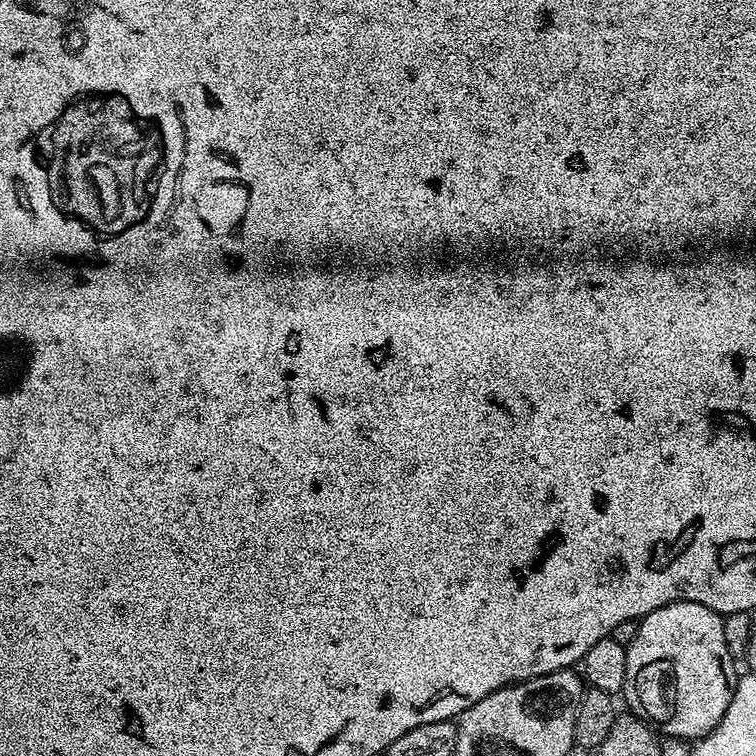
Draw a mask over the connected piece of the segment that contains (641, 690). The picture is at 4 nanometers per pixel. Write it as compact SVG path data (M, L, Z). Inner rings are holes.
M679 600L673 604L662 606L658 610L654 610L649 616L643 617L638 626L638 634L634 634L634 642L626 645L628 653L626 654L626 682L624 683L623 699L628 699L627 711L633 716L637 716L640 720L652 725L653 729L661 737L671 738L673 740L686 740L689 742L699 741L705 736L711 735L713 731L720 725L726 710L732 702L732 692L734 689L734 681L737 679L736 672L737 661L730 654L730 650L726 644L726 630L724 629L724 616L721 613L710 610L706 606L702 606L698 602L690 602L689 600Z

